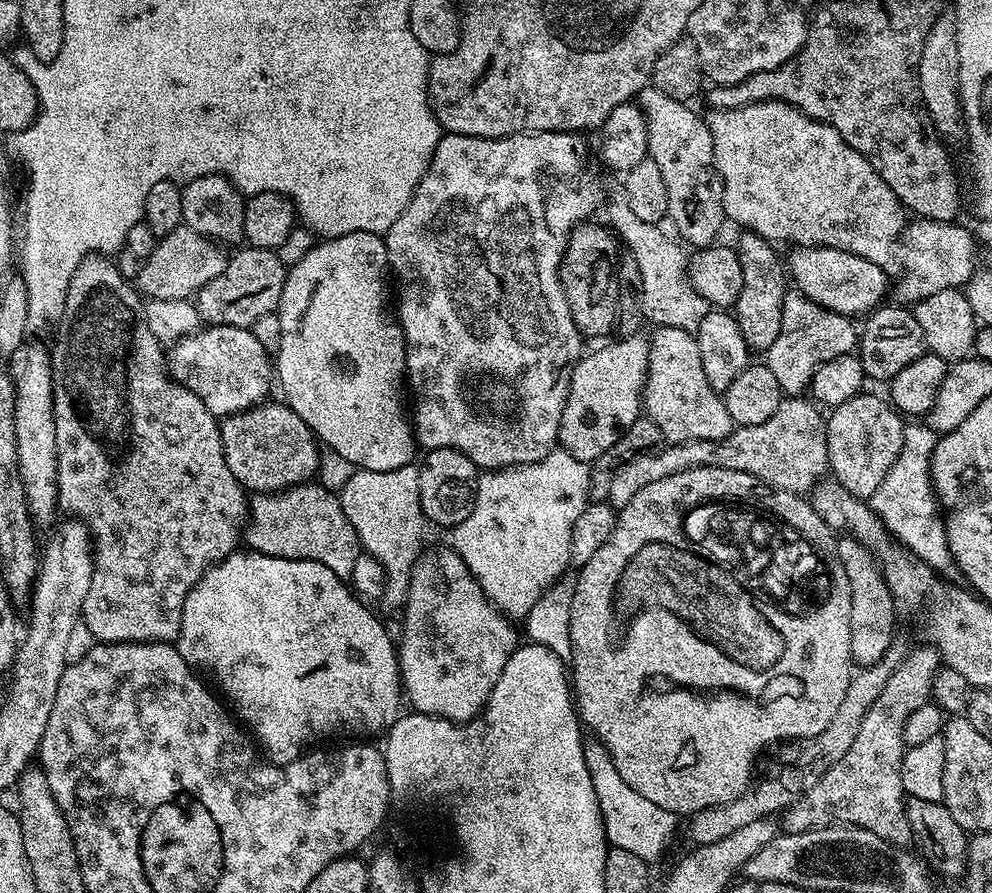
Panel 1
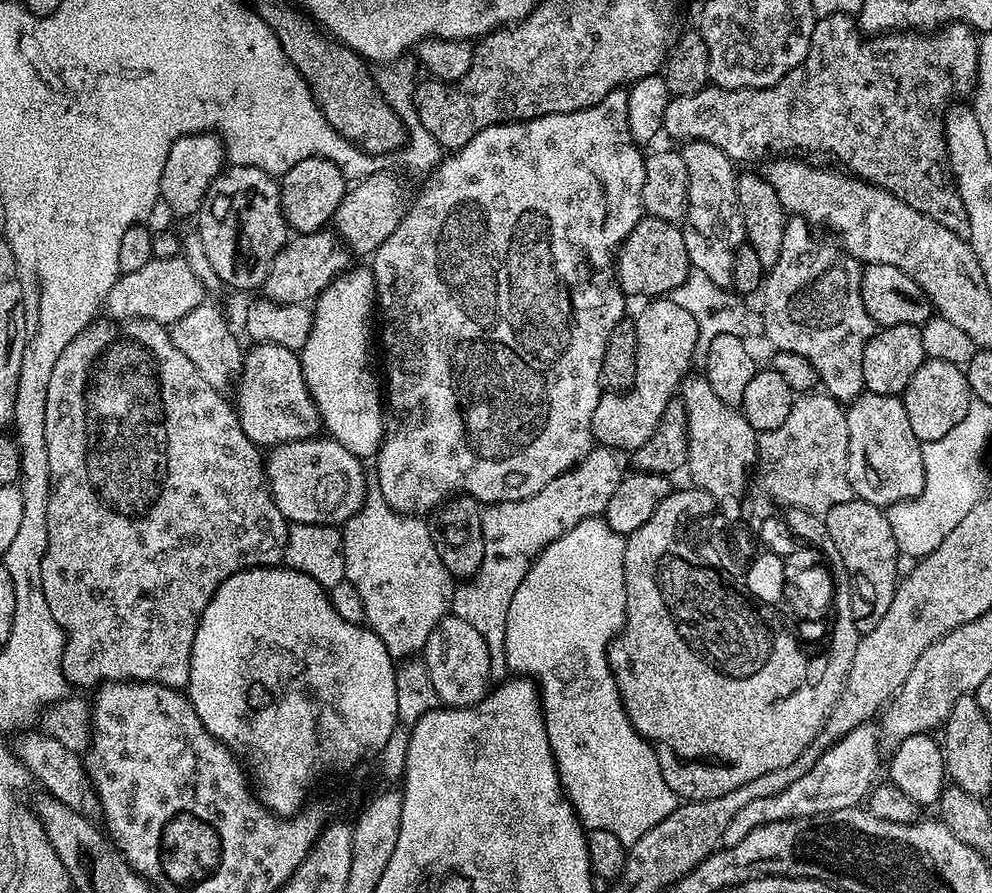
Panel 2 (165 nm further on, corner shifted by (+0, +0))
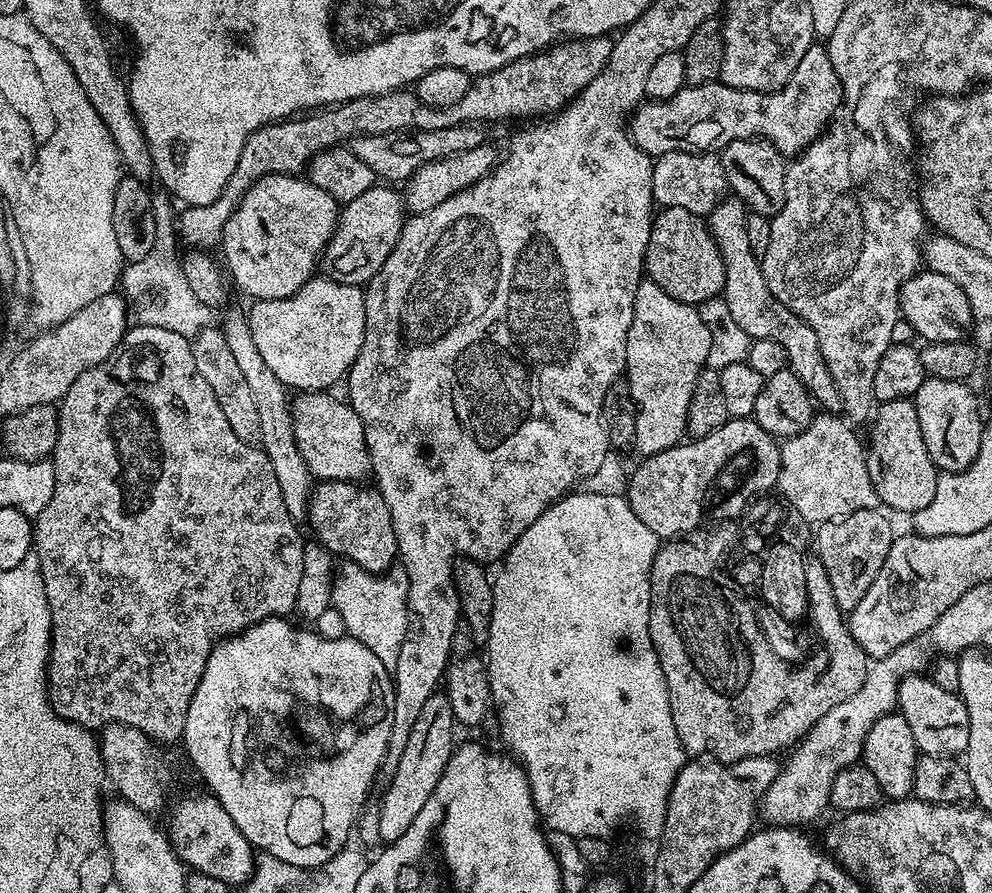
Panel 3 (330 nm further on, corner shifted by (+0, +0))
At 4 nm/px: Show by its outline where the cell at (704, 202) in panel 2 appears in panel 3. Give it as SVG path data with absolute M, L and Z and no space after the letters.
M725 198L717 204L715 210L706 218L708 229L712 231L714 242L722 254L722 262L726 266L726 282L722 297L730 308L730 315L752 340L769 340L778 342L788 359L787 367L808 387L812 399L821 409L836 414L842 405L838 386L834 386L834 378L830 378L830 370L822 358L822 350L818 346L818 336L798 314L791 312L786 306L779 304L770 294L770 286L766 286L764 271L760 265L761 257L750 250L750 241L746 234L746 222L749 211L741 200Z

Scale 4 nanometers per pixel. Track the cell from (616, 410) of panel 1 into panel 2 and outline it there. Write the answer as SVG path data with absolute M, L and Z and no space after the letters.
M652 298L635 317L638 330L638 374L634 386L626 392L605 391L601 395L592 419L593 437L611 450L642 446L660 425L666 406L677 395L682 381L689 375L695 343L698 342L698 322L694 315L682 310L671 298Z

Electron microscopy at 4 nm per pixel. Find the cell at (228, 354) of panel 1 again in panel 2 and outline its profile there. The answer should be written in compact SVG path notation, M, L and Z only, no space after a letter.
M256 342L251 347L242 356L242 375L235 385L234 399L236 417L246 438L257 446L313 439L319 433L316 431L322 428L320 411L304 381L299 355L293 349L277 344Z

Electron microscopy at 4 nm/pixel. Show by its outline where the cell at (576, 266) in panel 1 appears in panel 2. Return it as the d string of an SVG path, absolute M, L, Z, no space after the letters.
M643 215L630 230L616 253L616 278L620 281L620 289L625 297L644 296L643 298L664 298L676 287L686 282L693 271L690 258L686 254L686 242L679 223Z

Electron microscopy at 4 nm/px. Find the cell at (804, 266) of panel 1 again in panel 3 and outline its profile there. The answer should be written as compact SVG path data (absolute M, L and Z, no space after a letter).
M917 271L906 283L900 285L900 314L903 323L909 324L924 342L954 342L965 339L972 326L970 302L962 294L962 286L946 274Z

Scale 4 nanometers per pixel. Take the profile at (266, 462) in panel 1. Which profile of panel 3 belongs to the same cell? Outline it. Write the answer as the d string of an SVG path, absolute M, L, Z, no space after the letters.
M326 480L317 483L311 489L310 499L310 521L316 527L315 539L323 544L333 557L343 558L350 563L357 563L358 566L371 573L384 574L388 568L398 560L396 551L396 535L394 534L394 522L390 518L390 510L382 498L382 494L372 486L360 488L359 483L350 480Z

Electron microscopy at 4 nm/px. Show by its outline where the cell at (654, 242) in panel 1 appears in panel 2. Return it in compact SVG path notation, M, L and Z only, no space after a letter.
M698 271L689 273L686 282L670 293L670 298L682 307L682 310L689 311L698 322L700 332L698 342L695 343L695 354L692 356L692 365L695 369L702 370L706 364L706 354L709 353L710 344L720 334L731 334L735 337L742 337L745 340L751 338L761 339L764 336L764 316L759 310L752 310L741 301L737 293L715 286L714 282L707 278L706 274Z

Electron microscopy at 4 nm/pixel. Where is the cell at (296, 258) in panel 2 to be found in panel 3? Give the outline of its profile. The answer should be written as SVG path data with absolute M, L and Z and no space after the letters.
M374 186L339 209L336 229L322 257L323 271L331 279L364 286L382 270L382 262L390 258L406 219L403 195L392 188L395 187Z

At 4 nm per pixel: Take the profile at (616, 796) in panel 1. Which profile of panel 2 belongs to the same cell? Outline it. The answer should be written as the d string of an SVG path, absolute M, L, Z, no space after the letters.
M591 518L580 520L574 530L566 530L562 538L550 542L536 555L535 562L530 566L526 578L514 590L514 598L510 598L510 614L506 614L506 662L513 673L524 678L531 678L538 685L540 706L544 709L544 729L546 738L550 742L552 761L556 764L556 773L560 775L560 787L564 795L576 811L576 817L580 819L585 829L597 828L598 830L610 830L610 834L618 837L618 842L631 846L646 834L646 830L654 830L666 814L670 814L678 807L678 797L674 790L666 782L662 774L660 757L657 749L630 722L626 714L624 704L620 701L620 691L616 680L612 677L612 668L608 665L608 645L612 643L617 632L624 627L624 615L626 614L626 578L624 577L624 545L625 537L620 536L603 518Z

